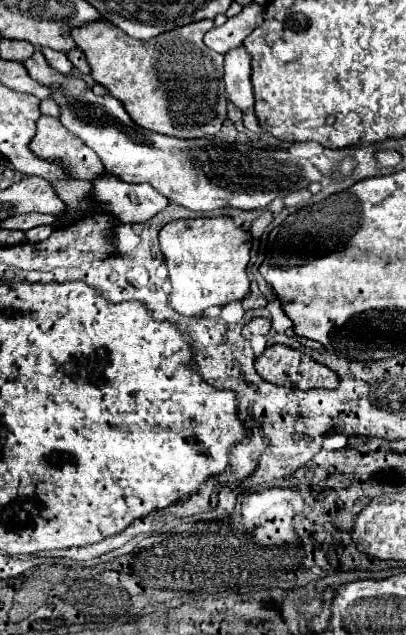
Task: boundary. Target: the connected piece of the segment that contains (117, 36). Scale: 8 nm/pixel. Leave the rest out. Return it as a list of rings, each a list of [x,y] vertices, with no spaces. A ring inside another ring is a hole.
[[[98,20],[98,22],[72,28],[72,36],[78,48],[86,54],[92,66],[94,80],[106,86],[108,92],[124,104],[126,112],[132,116],[132,120],[138,126],[148,128],[158,134],[170,134],[176,138],[212,138],[214,134],[220,132],[222,122],[226,120],[226,92],[222,84],[224,56],[206,48],[202,40],[204,34],[212,26],[214,26],[212,20],[200,20],[200,22],[178,28],[180,34],[172,30],[150,42],[140,42],[140,40],[132,40],[130,36],[126,36],[126,32],[122,32],[114,24],[106,20]]]

